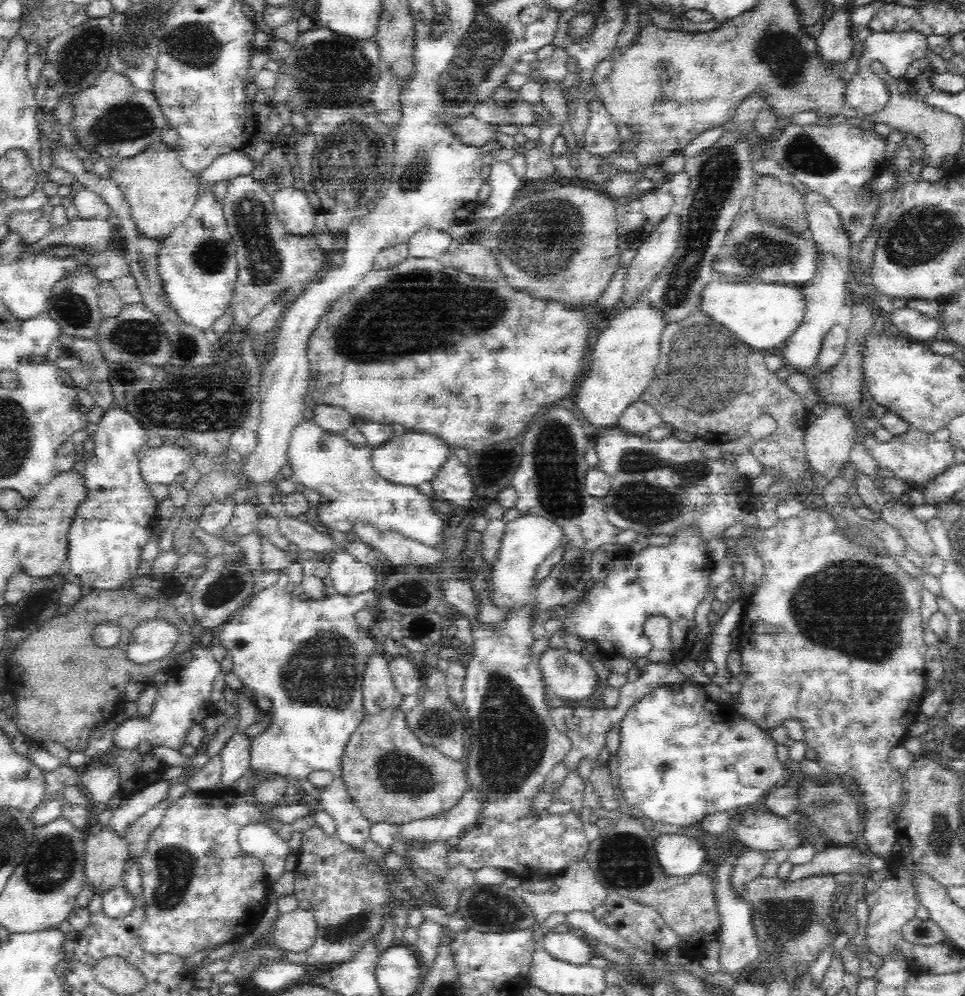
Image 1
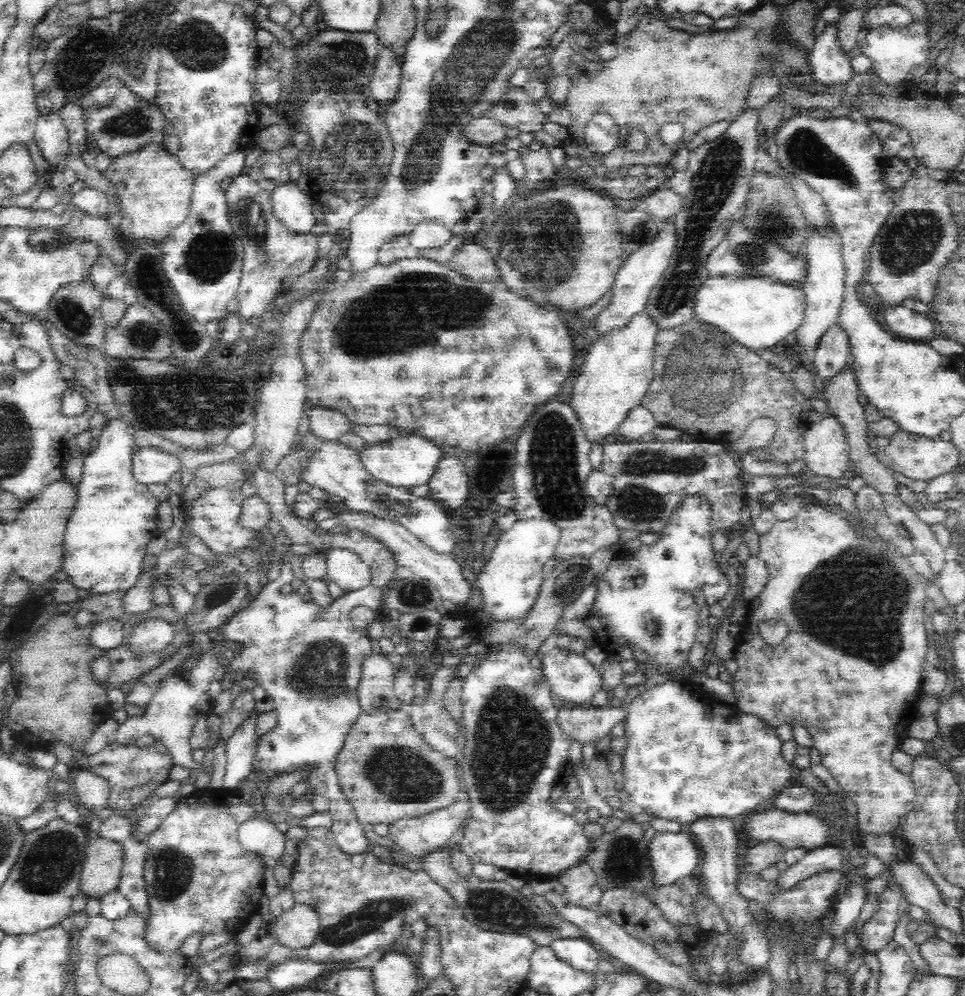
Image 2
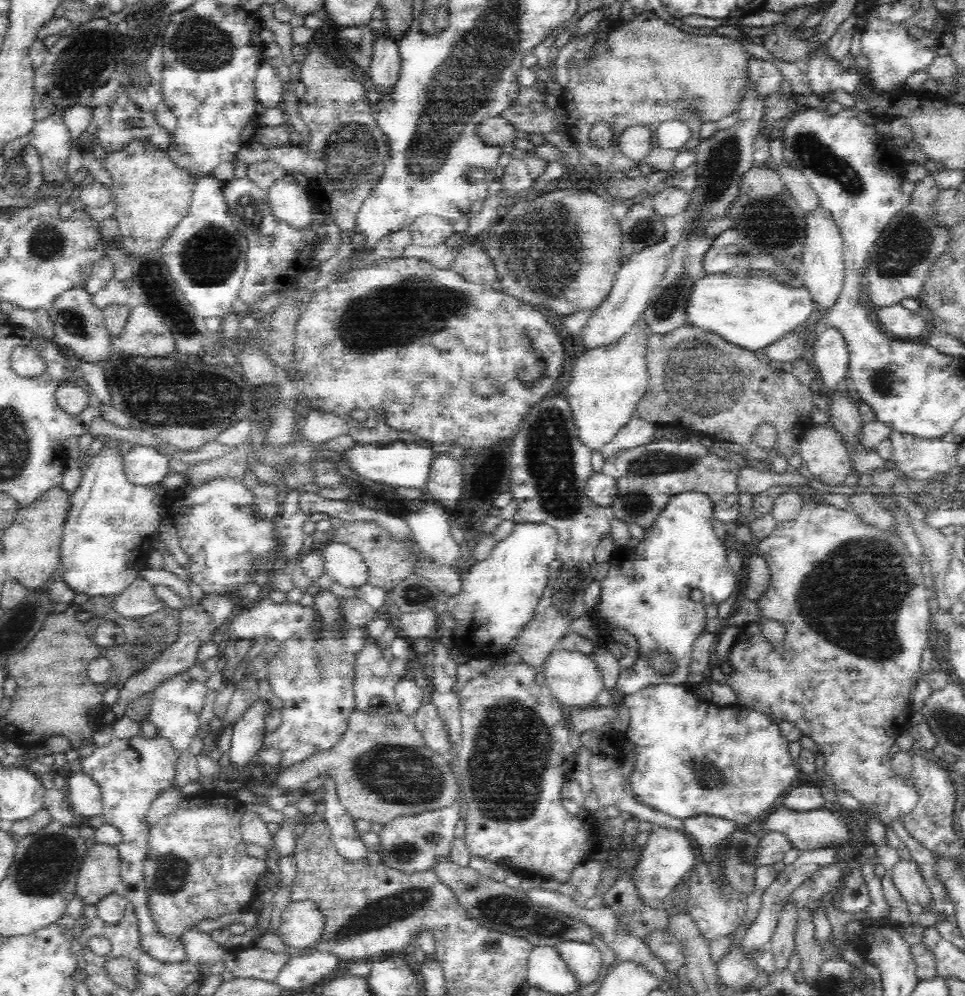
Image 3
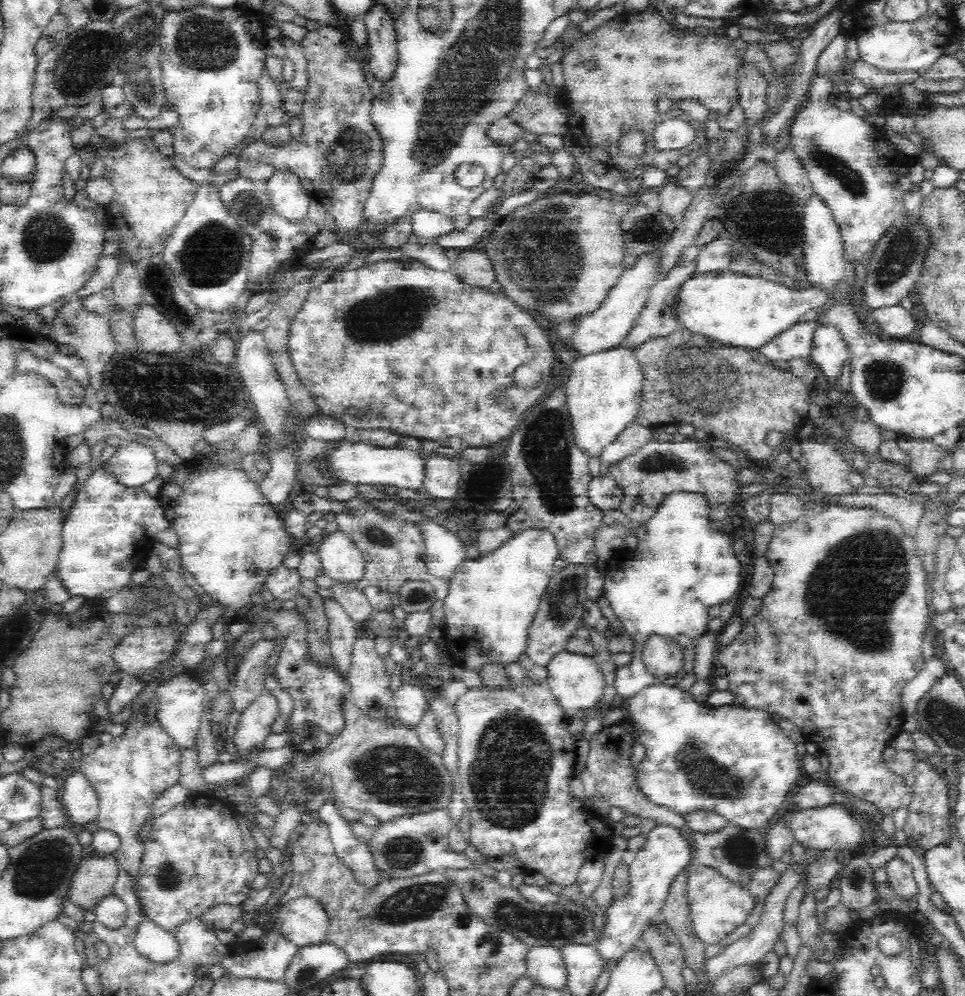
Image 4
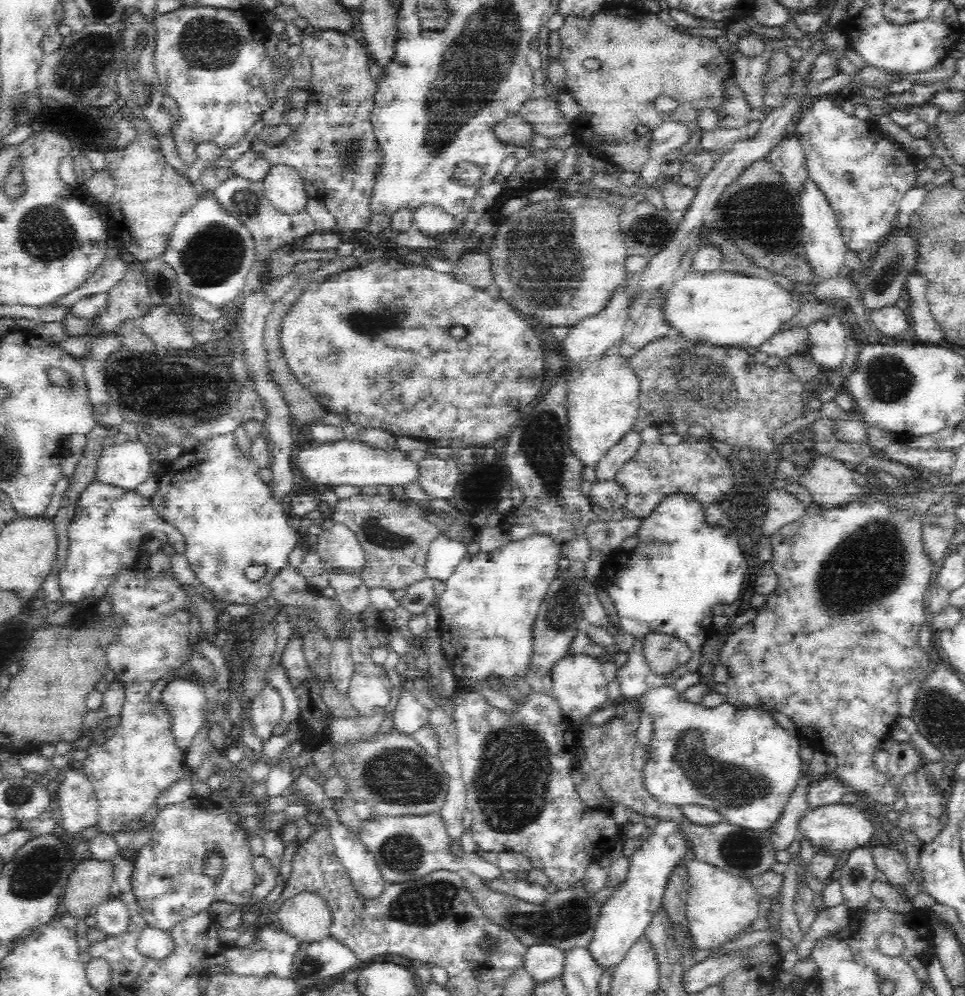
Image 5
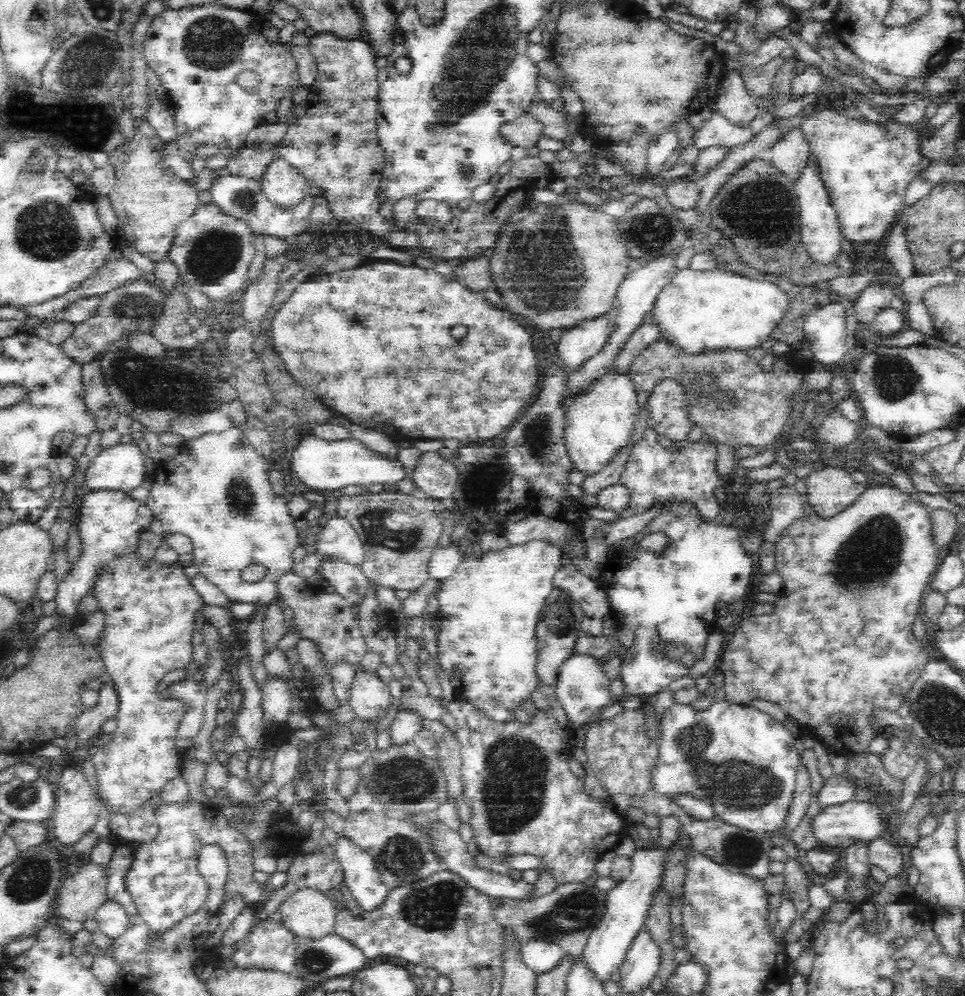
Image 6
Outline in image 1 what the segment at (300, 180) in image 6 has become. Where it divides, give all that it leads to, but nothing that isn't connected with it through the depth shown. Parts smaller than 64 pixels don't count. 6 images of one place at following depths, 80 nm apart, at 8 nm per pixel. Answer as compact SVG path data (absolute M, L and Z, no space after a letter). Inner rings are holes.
M280 188L271 197L276 218L282 221L282 225L290 234L314 234L316 210L310 205L302 189Z

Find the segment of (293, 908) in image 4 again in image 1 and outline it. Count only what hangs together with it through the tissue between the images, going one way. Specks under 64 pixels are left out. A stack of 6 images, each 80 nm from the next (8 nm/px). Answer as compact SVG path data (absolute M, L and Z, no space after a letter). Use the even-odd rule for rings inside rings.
M304 907L278 915L270 931L270 942L286 951L302 954L315 944L319 927Z

